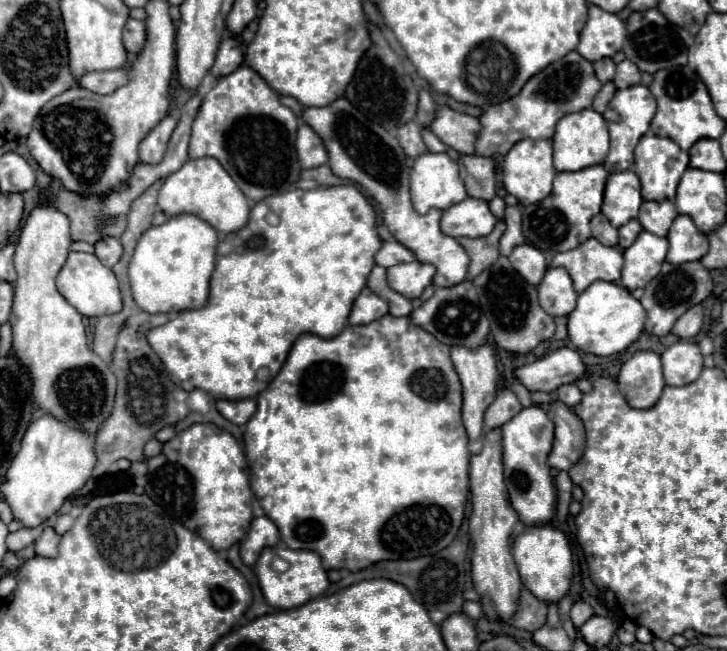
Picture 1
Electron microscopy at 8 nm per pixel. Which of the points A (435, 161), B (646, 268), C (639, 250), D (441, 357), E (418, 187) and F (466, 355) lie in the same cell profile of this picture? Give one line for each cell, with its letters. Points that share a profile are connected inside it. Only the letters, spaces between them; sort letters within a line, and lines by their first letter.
A E
B C
D
F

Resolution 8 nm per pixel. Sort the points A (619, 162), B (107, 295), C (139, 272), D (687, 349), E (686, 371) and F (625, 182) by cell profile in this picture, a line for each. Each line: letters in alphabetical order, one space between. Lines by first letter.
A
B
C
D E
F

